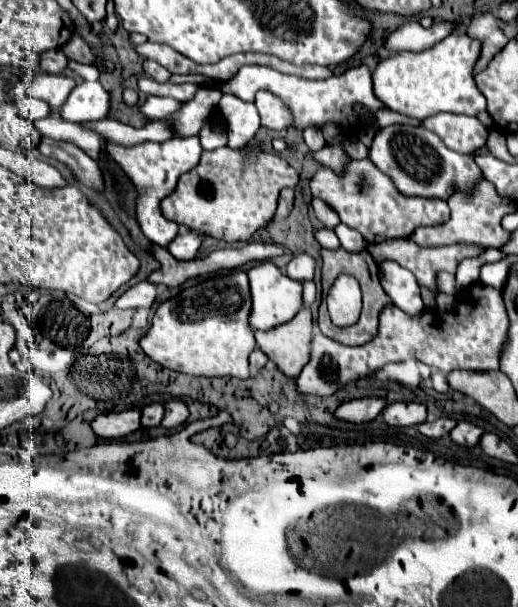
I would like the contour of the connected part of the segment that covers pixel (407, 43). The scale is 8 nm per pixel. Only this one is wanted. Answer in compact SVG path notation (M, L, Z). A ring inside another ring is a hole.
M403 23L385 37L385 49L391 53L419 53L445 39L453 29L453 23L435 23L431 29L423 29L419 23Z

